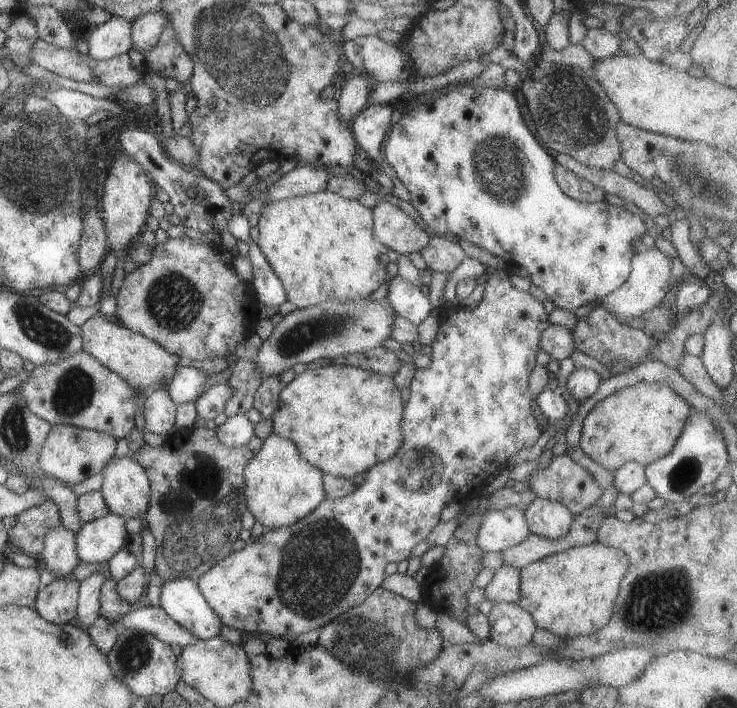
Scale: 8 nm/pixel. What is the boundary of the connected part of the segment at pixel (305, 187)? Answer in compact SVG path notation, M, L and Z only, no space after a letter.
M299 164L281 175L266 191L265 202L286 199L297 195L325 191L327 181L331 178L329 169L316 169L308 164Z

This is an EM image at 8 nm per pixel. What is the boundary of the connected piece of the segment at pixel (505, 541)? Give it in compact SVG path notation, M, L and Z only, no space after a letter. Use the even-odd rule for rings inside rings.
M515 506L496 511L488 509L481 517L476 543L483 552L500 553L519 544L529 534L521 509Z

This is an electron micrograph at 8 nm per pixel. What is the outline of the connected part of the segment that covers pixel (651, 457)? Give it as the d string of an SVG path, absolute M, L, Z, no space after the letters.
M636 382L595 403L582 421L578 445L593 462L605 470L614 472L627 461L635 461L645 467L664 457L673 448L692 410L665 383Z

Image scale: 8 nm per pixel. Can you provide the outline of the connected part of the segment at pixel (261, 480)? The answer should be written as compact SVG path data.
M272 432L243 469L243 497L246 500L246 508L264 529L293 524L326 498L322 487L323 475L316 466L301 458L291 440L281 438Z

